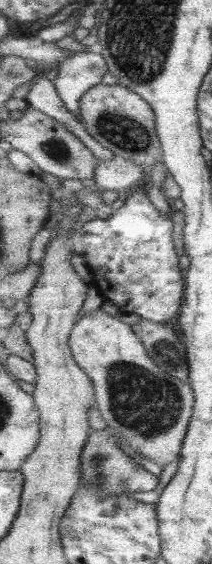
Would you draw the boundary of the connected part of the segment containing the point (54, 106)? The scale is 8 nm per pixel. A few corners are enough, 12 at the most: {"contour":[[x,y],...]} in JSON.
{"contour":[[36,76],[25,100],[68,126],[100,161],[116,154],[87,132],[54,82]]}

